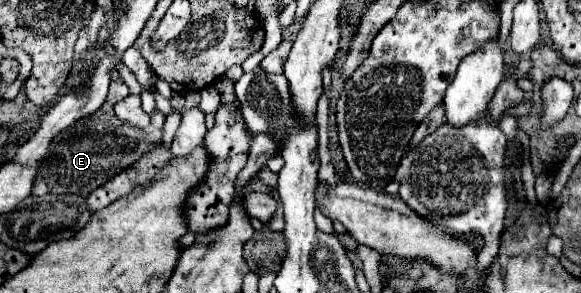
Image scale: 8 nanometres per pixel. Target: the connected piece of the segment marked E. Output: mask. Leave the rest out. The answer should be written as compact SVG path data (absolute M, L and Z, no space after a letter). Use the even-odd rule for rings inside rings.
M122 80L112 82L108 90L108 98L98 108L96 114L78 120L72 128L64 130L52 140L50 152L36 174L32 194L42 196L46 192L54 192L54 194L84 194L86 196L98 186L106 184L108 174L110 178L114 178L116 174L120 174L122 170L138 162L142 154L146 154L152 146L156 146L162 140L162 128L164 128L166 116L160 110L152 112L152 122L144 130L134 128L116 118L112 106L124 100L128 94L130 94L128 86Z

